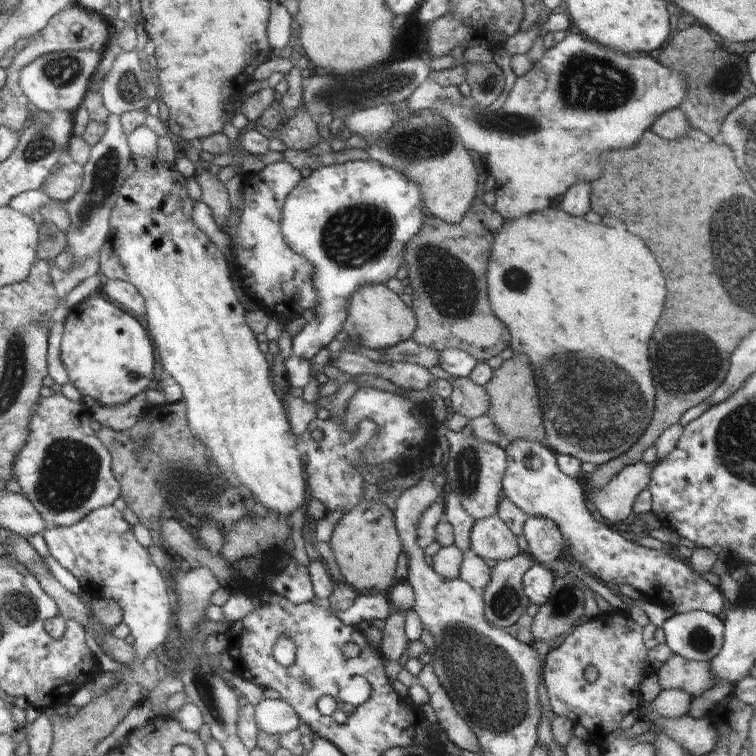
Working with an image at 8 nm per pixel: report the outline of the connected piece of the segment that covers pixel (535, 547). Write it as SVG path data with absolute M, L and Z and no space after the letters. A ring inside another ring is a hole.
M528 517L523 526L523 535L529 546L532 560L547 569L552 562L562 558L565 542L560 529L551 520L542 517Z

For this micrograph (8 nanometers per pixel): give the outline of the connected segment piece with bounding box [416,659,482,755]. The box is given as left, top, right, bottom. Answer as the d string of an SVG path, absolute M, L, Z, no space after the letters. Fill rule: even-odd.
M426 659L419 675L416 676L416 682L427 690L429 703L435 710L445 736L456 748L470 750L482 755L475 732L457 712L452 698L445 691L445 687L438 680L437 673L434 672L432 665Z

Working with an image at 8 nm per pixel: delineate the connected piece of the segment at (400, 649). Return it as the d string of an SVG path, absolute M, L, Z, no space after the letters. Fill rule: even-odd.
M392 610L386 619L384 630L382 631L381 654L393 661L399 661L406 656L409 640L405 635L405 615L400 611Z

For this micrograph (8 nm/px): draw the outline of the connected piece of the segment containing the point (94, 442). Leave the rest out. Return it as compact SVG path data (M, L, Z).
M61 392L37 401L38 408L33 408L34 420L29 420L30 444L22 449L22 456L17 456L18 468L13 468L13 478L20 484L24 498L34 505L44 519L46 528L71 527L98 507L112 505L121 497L121 486L111 469L110 452L92 432L90 418L82 402L72 402L64 398Z

